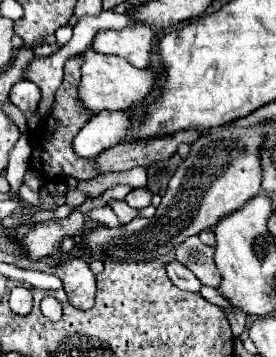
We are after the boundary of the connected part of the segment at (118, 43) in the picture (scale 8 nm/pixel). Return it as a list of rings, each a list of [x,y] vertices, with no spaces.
[[[134,26],[124,30],[100,30],[96,32],[90,48],[102,54],[114,54],[136,68],[146,68],[154,46],[154,32],[148,26]]]

